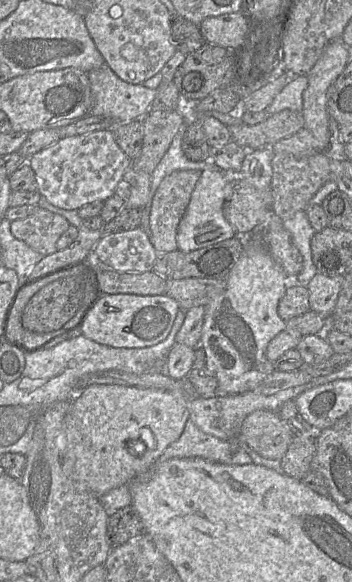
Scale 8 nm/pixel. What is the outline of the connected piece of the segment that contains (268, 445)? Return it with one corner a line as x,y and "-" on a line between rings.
256,410
243,421
240,439
260,456
281,460
292,441
292,432
279,413

